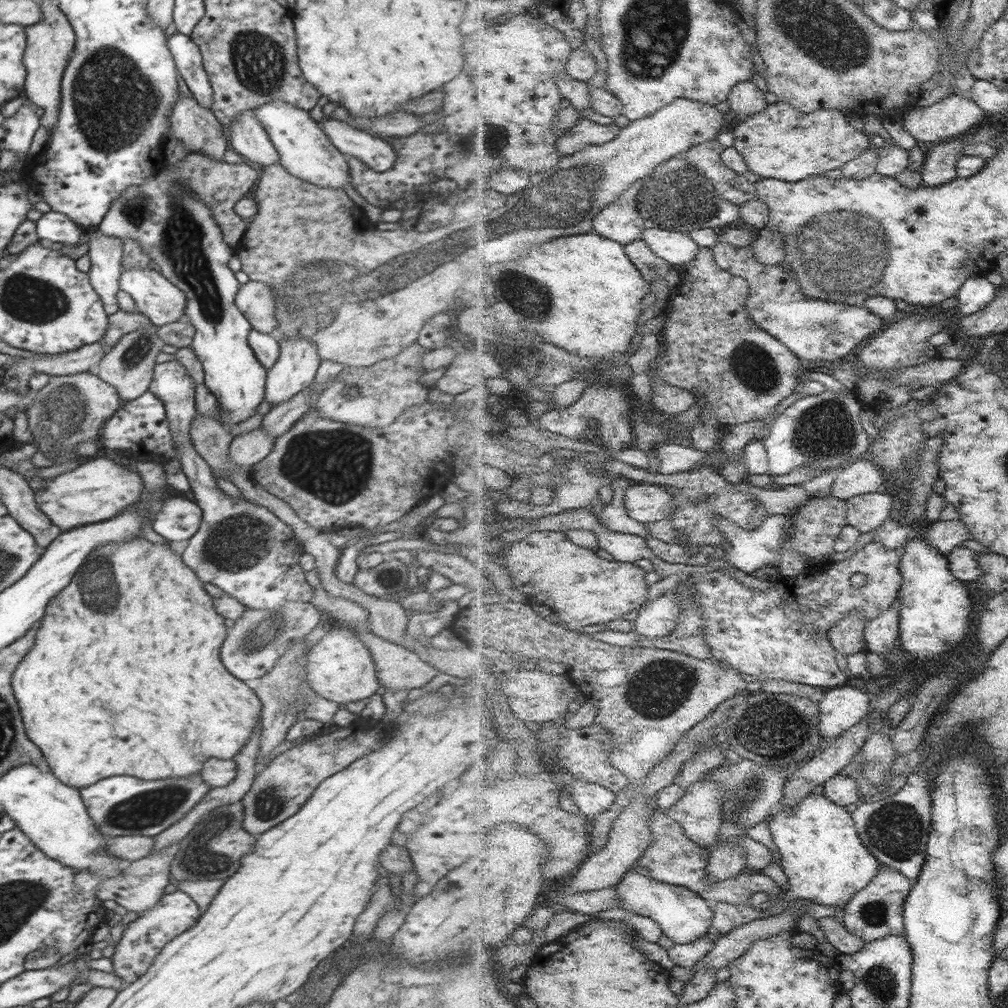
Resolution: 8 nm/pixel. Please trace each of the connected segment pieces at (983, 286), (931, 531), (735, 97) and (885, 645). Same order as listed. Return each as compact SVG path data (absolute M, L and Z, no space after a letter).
M975 274L966 279L965 284L958 292L958 314L972 314L987 308L987 305L996 297L996 287L986 279L985 275Z
M961 519L938 520L927 529L927 540L929 540L930 546L937 548L937 551L944 556L970 537L971 534Z
M752 79L734 87L729 102L731 105L730 114L733 116L751 117L766 111L769 107L766 92L762 92Z
M900 601L893 604L886 612L872 619L867 628L867 649L884 656L888 654L901 634L901 611Z

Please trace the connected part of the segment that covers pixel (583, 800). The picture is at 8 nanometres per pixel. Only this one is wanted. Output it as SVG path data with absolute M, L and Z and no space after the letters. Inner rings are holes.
M557 770L553 771L555 777L562 784L563 792L573 794L574 800L582 809L582 813L590 816L600 816L604 811L610 810L618 793L602 784L589 782L586 779L578 779L572 774L563 774Z

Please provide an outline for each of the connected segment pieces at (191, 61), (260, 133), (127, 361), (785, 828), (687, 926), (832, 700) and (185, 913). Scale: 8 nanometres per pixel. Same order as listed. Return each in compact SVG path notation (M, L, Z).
M174 33L167 38L177 71L184 78L193 98L200 106L210 109L213 105L213 88L203 67L199 46L188 35Z
M253 110L237 113L235 122L230 126L230 132L229 147L245 161L255 162L265 168L280 163L278 151L254 116Z
M149 324L146 328L125 334L99 362L98 376L117 390L122 404L136 400L149 390L156 356L160 354L165 345L165 342L157 335L157 327Z
M810 794L802 802L799 802L795 807L788 805L786 808L780 808L776 813L775 817L770 820L770 829L774 838L774 842L777 844L781 852L781 865L784 872L789 877L790 889L786 892L784 900L788 902L794 902L796 898L806 898L816 904L827 904L830 906L840 906L842 912L847 904L864 888L868 887L869 884L873 883L873 880L877 878L881 866L883 863L881 860L870 850L870 847L863 841L857 822L854 818L853 813L848 812L848 807L836 804L828 795Z
M634 867L618 885L617 893L625 909L654 919L667 937L677 944L690 944L709 934L715 910L708 906L708 899L684 885L670 884L653 879Z
M838 686L828 691L821 703L821 729L828 745L868 717L870 699L869 691L856 686Z
M177 889L175 892L163 894L152 907L142 912L134 922L128 924L123 932L111 961L113 972L127 984L138 980L147 970L152 961L162 952L162 948L174 937L194 926L202 912L191 896Z

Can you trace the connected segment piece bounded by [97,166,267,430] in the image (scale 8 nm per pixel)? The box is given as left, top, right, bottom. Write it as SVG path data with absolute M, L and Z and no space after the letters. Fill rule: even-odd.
M171 167L160 170L156 176L150 176L140 186L130 186L118 196L110 210L103 216L98 225L98 231L104 236L118 239L132 239L140 245L144 254L155 264L156 270L165 276L174 286L186 295L186 314L184 319L194 326L194 336L191 349L197 354L205 372L204 383L216 397L221 410L222 424L231 430L235 424L257 414L257 408L265 400L265 382L267 368L260 364L254 351L248 344L248 333L252 325L248 318L242 315L235 304L235 297L241 287L234 277L234 271L229 267L234 250L226 245L218 224L214 222L213 214L204 202L200 202L186 186L174 182Z

